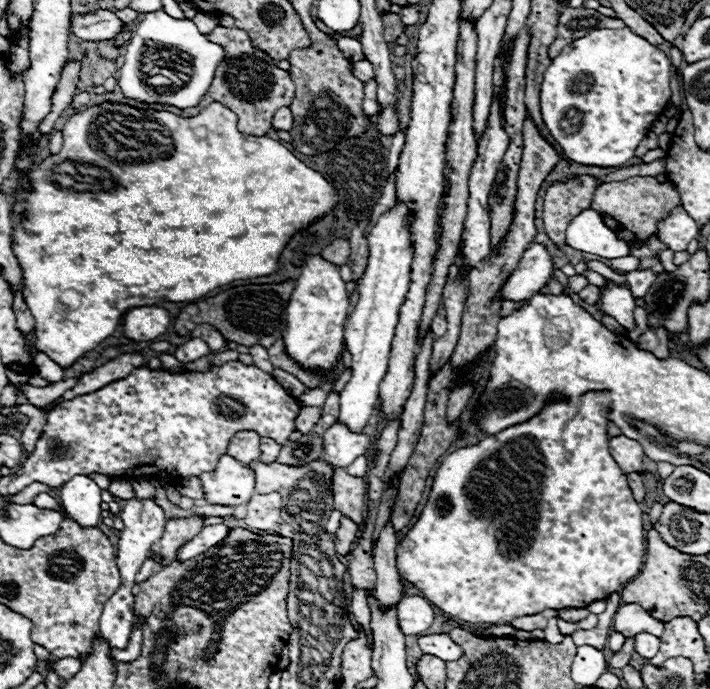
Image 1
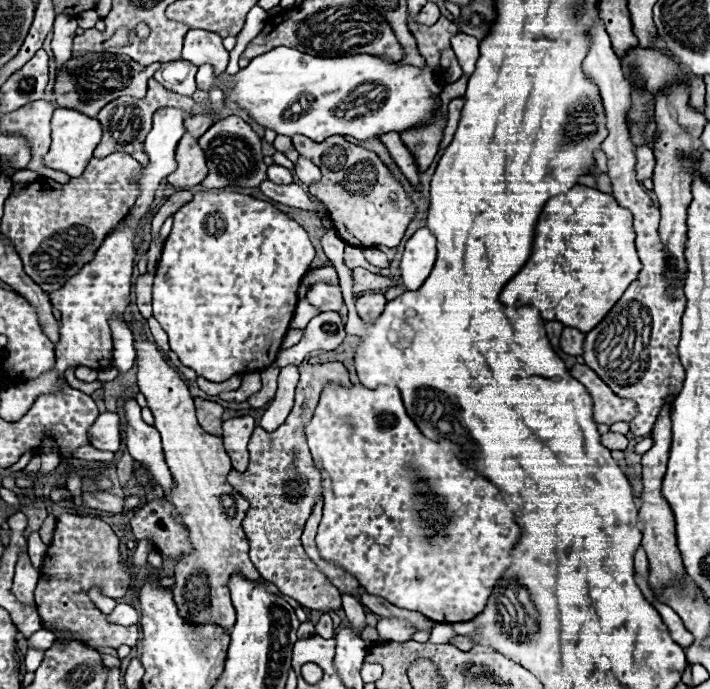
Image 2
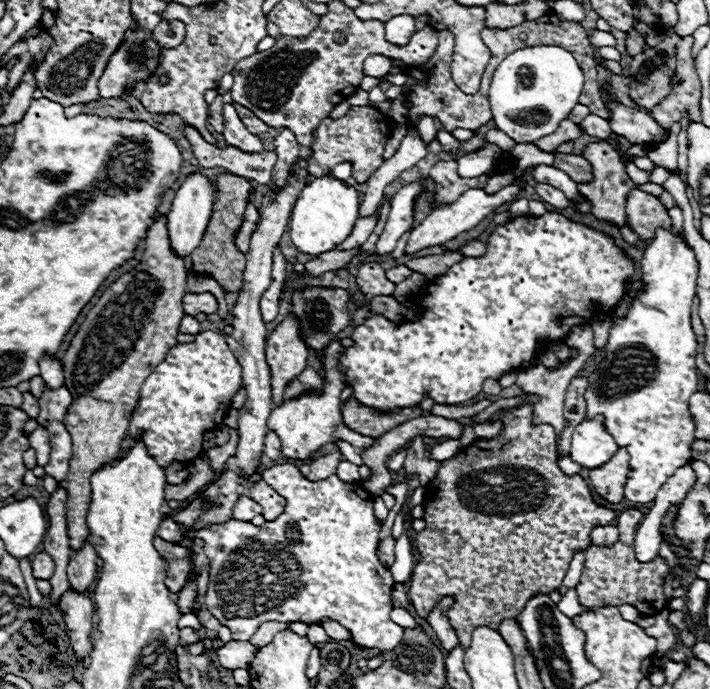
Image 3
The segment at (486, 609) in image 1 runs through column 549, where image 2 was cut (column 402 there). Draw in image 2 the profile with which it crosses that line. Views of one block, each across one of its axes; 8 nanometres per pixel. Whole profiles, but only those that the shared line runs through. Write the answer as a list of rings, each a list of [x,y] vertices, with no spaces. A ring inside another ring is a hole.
[[[336,384],[326,386],[320,396],[318,408],[314,410],[310,424],[306,426],[306,442],[310,446],[316,468],[326,474],[326,478],[324,478],[326,480],[326,484],[324,484],[324,516],[322,516],[322,522],[320,522],[318,534],[316,534],[318,552],[326,562],[332,562],[332,564],[344,568],[348,574],[354,574],[356,580],[360,582],[360,586],[368,594],[380,596],[398,608],[420,612],[434,622],[442,622],[442,624],[464,622],[464,620],[472,620],[474,616],[478,616],[484,610],[488,596],[492,594],[492,588],[496,586],[502,572],[510,566],[510,550],[518,542],[520,528],[514,522],[512,510],[500,500],[498,490],[486,478],[476,476],[474,470],[464,468],[440,444],[422,436],[418,426],[406,414],[406,408],[402,404],[402,398],[400,398],[400,392],[396,386],[380,386],[376,390],[364,388],[362,384],[350,386],[350,388],[342,388]]]

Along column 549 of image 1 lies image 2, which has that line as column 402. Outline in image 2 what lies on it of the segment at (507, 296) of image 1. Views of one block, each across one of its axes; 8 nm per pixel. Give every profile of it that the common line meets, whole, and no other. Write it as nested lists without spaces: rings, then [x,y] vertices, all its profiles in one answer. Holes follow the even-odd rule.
[[[420,228],[406,242],[400,260],[400,280],[408,290],[418,290],[436,260],[436,238],[428,228]]]

